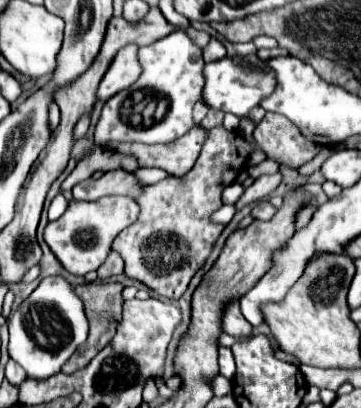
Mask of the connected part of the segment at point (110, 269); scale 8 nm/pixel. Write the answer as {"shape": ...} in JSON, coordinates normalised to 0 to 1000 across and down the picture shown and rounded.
{"shape":[[[307,615],[296,640],[280,650],[280,659],[269,664],[274,669],[274,684],[296,684],[296,679],[313,679],[313,674],[335,674],[341,669],[341,640],[335,640],[335,625]]]}

